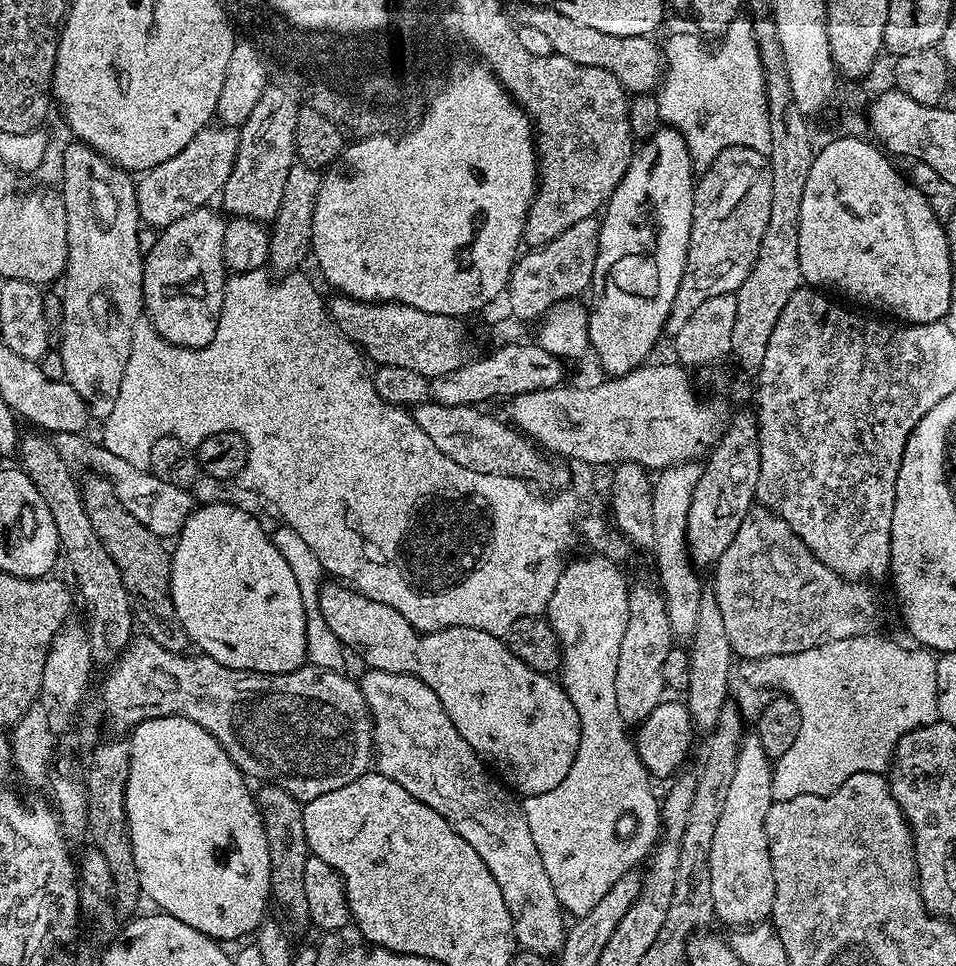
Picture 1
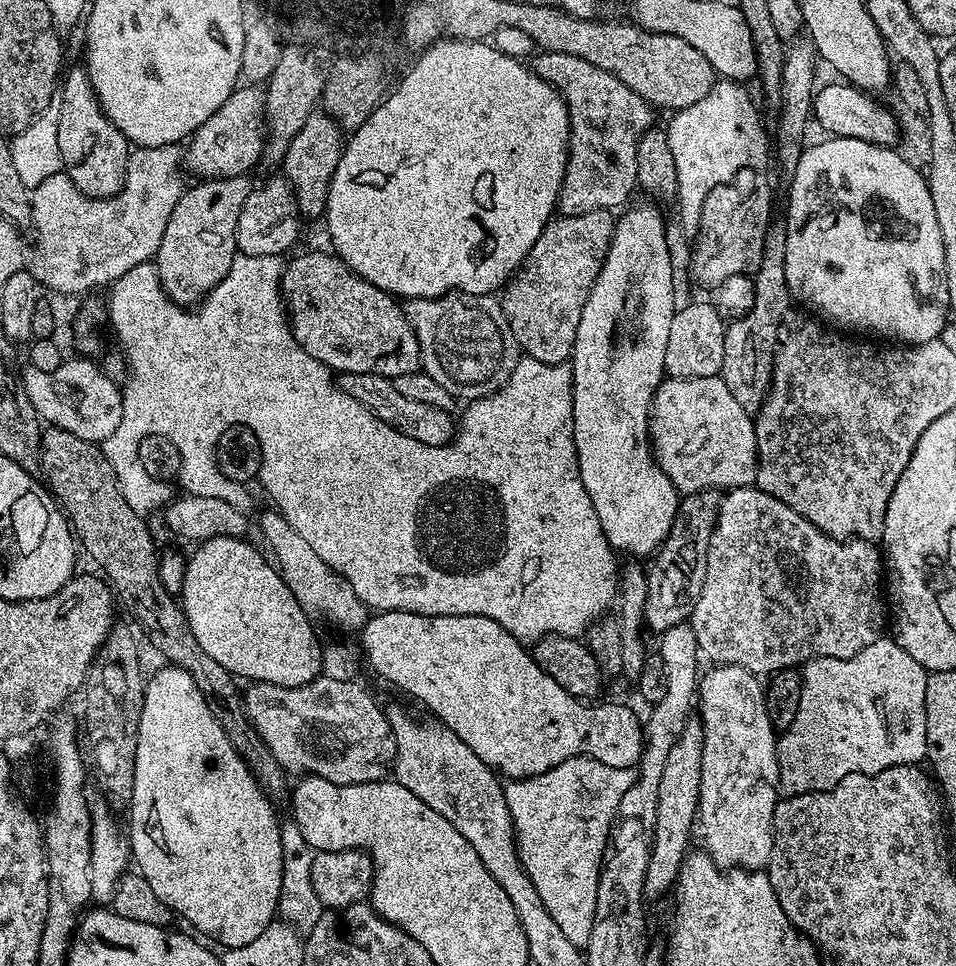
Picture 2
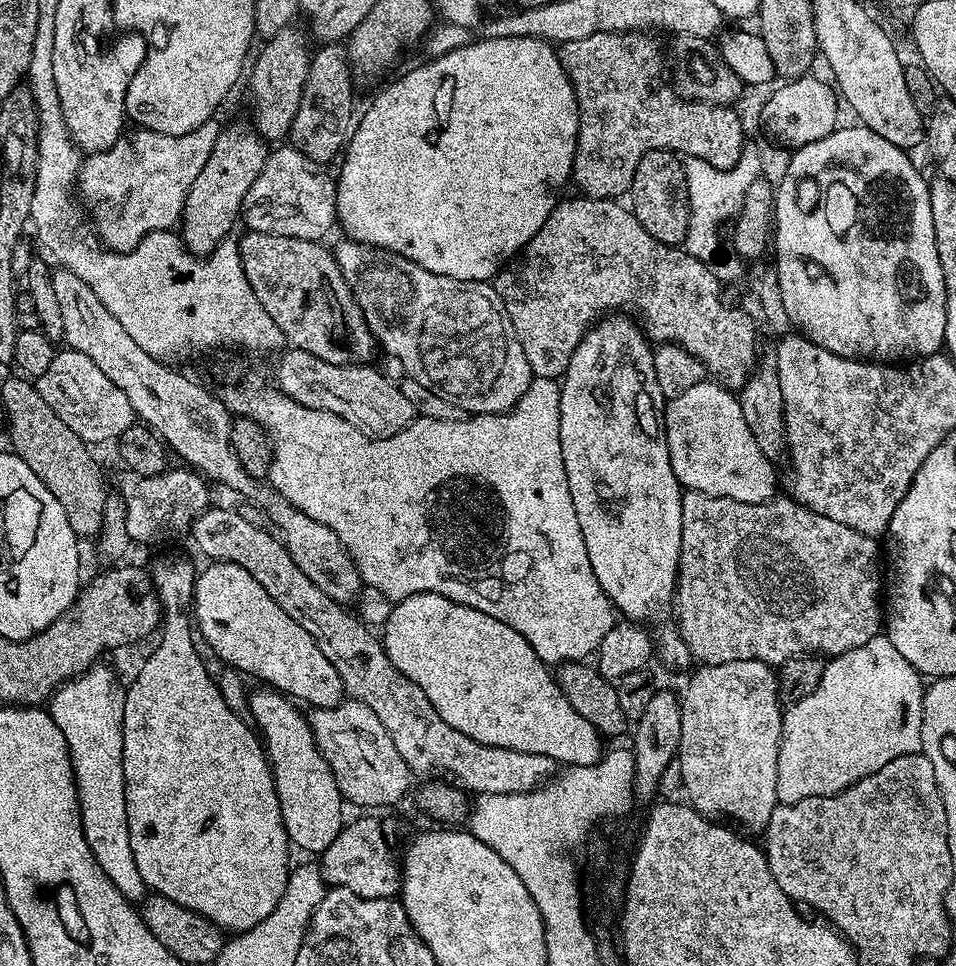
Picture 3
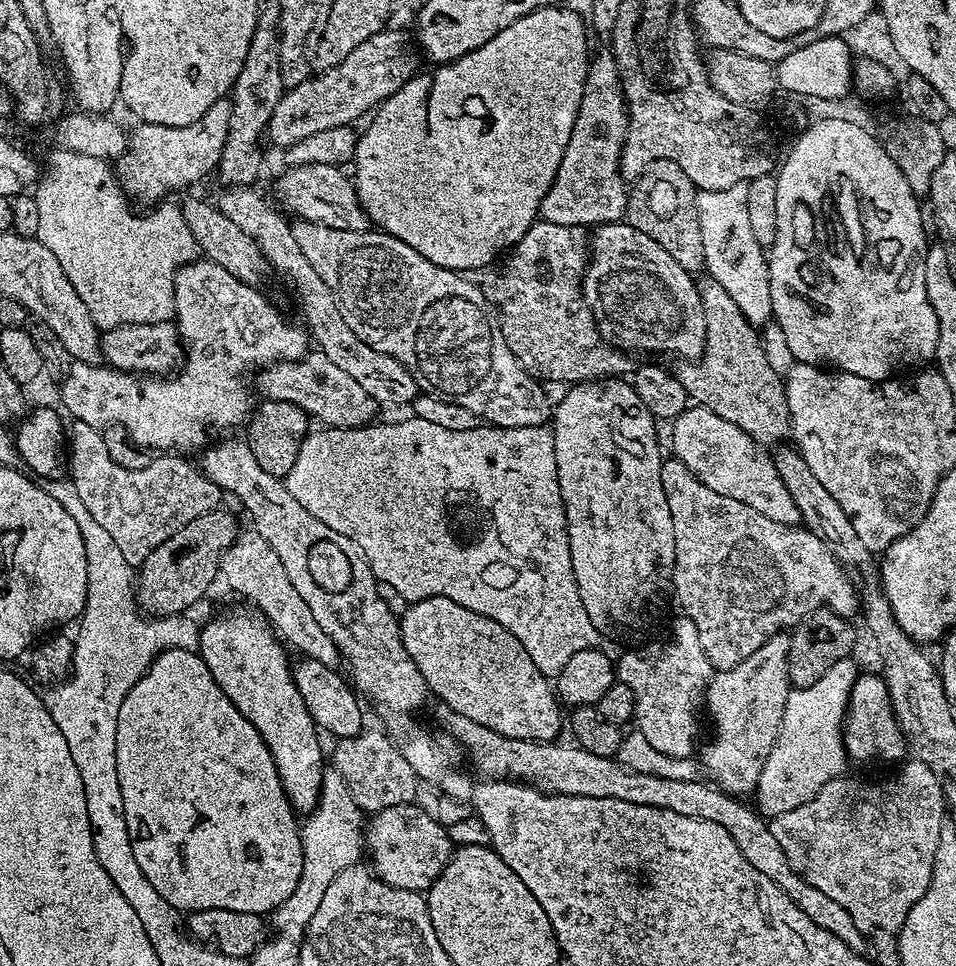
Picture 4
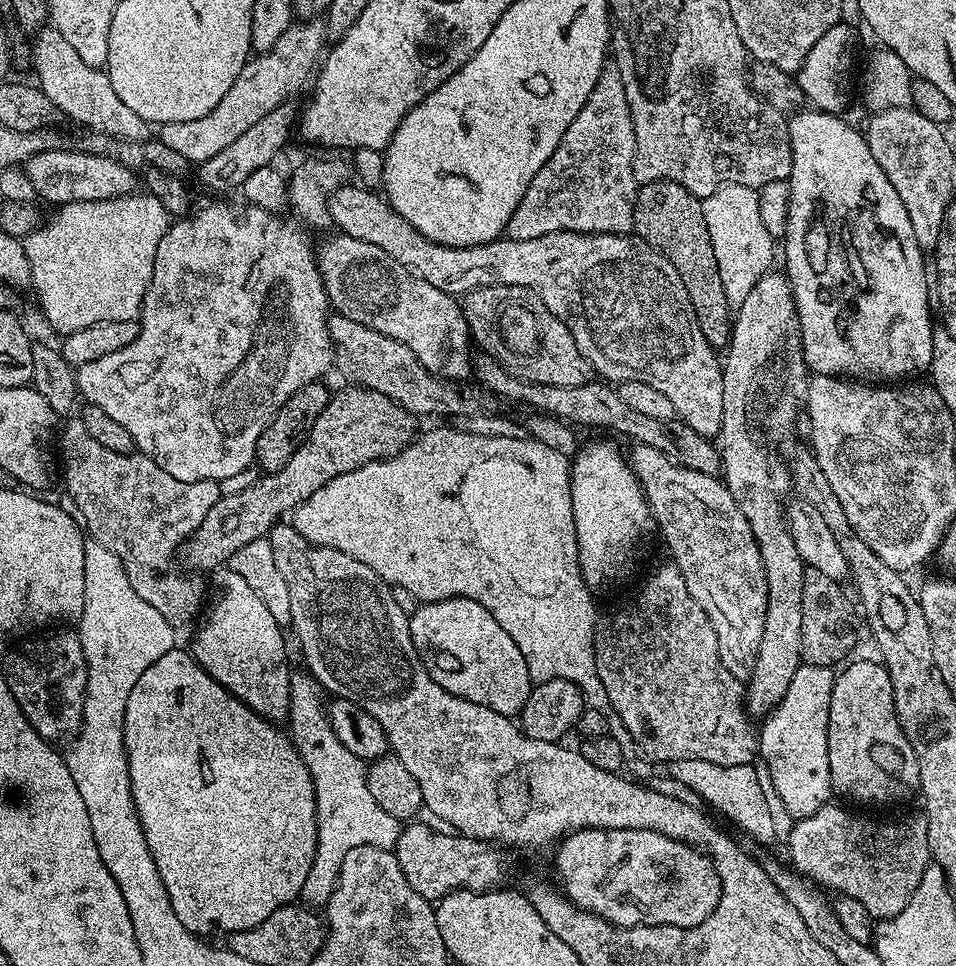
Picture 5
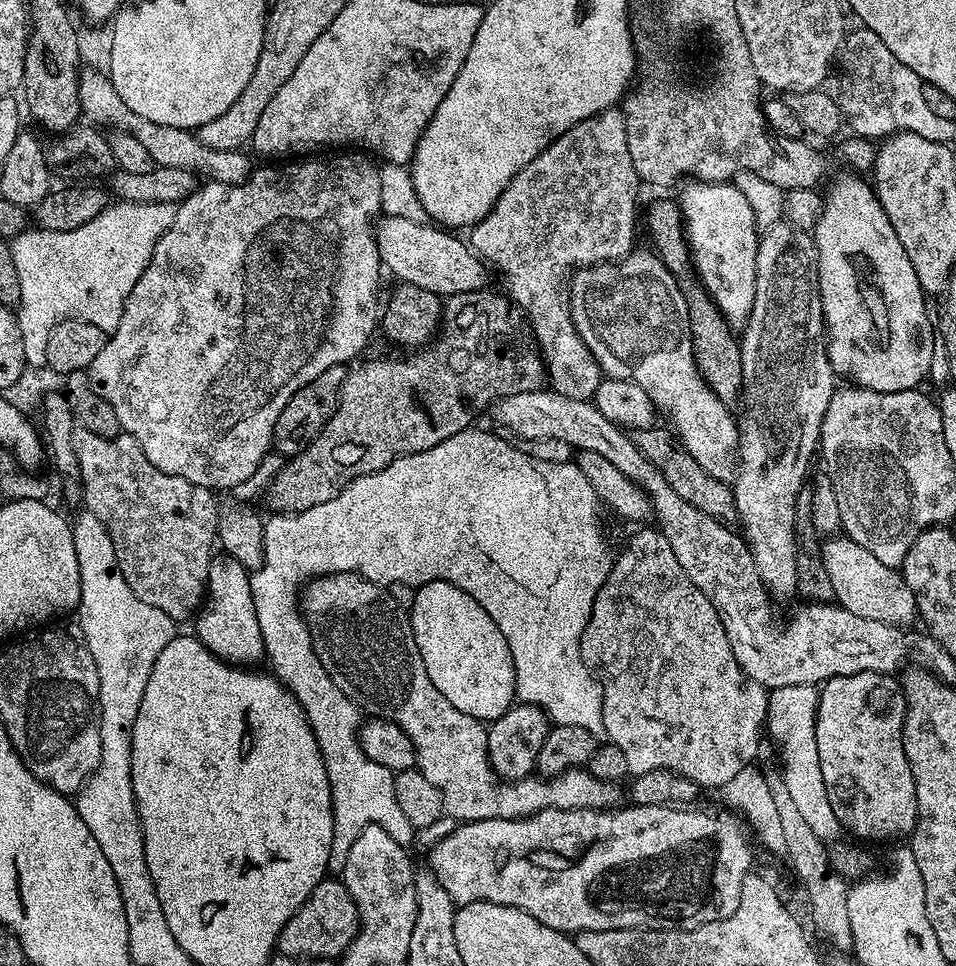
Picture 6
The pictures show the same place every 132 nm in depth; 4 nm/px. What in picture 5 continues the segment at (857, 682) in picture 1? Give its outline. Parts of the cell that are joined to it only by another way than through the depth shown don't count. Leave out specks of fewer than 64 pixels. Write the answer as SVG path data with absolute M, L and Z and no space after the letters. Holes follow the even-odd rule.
M801 663L800 668L790 678L790 686L786 686L786 694L779 700L776 707L768 713L758 732L758 756L763 767L770 770L770 779L774 781L774 790L778 790L778 798L786 810L790 810L795 821L810 818L814 810L829 803L833 795L830 782L830 758L828 757L828 719L830 718L830 698L832 687L836 681L832 668L823 668L813 664Z

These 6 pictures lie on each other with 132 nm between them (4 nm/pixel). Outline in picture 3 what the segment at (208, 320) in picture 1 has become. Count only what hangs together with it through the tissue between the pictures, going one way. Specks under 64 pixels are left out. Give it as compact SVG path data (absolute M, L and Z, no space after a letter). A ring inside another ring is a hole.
M247 123L244 124L232 124L229 128L221 127L218 138L214 142L214 150L210 150L210 158L206 158L206 166L202 166L198 178L194 178L194 186L190 186L190 194L186 194L184 212L180 216L178 232L183 239L184 247L197 258L207 257L215 252L216 247L223 240L229 239L231 232L228 231L231 230L235 220L237 223L246 194L250 190L250 186L254 186L254 178L258 178L258 174L262 174L262 166L268 157L269 145L257 134L255 128Z

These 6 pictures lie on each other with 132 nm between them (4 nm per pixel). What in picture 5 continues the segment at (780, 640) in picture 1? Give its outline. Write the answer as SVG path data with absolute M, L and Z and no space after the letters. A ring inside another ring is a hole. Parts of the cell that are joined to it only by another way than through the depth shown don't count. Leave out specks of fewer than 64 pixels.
M633 443L631 447L632 472L646 494L655 527L664 535L671 563L681 571L690 594L706 610L718 634L722 666L734 678L747 681L758 658L768 597L766 570L750 522L719 475L688 469L652 445Z

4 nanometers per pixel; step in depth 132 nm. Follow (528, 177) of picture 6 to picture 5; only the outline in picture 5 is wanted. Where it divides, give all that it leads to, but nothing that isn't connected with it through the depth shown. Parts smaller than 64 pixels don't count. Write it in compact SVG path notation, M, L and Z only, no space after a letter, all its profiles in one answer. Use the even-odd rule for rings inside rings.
M608 62L605 63L602 74L598 74L598 82L594 82L594 90L590 90L586 106L578 110L578 118L570 122L570 130L562 134L558 150L554 150L546 166L534 174L534 182L526 186L526 194L522 194L522 202L518 202L518 210L514 210L508 223L507 235L514 240L525 240L555 232L631 233L638 191L638 181L634 174L635 149L636 135L630 102L626 102L626 86L622 86L622 74L618 66L615 62Z

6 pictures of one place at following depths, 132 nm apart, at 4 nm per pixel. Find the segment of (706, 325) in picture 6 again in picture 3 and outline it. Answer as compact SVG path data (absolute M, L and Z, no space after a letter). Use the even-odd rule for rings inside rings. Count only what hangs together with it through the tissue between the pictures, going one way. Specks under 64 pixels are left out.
M650 150L642 154L642 162L638 162L638 170L634 170L630 189L630 207L642 222L642 226L659 244L669 246L683 245L688 233L690 210L688 209L688 187L681 157L666 150Z

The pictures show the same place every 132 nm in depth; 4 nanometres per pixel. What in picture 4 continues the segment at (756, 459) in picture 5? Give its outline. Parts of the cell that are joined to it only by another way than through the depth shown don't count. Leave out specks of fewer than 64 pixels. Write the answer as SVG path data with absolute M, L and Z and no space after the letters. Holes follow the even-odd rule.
M787 635L771 636L766 643L758 646L746 662L738 662L738 666L717 671L708 683L708 690L704 694L706 716L712 719L712 741L699 753L698 760L709 772L711 783L723 792L728 792L737 798L744 798L755 793L758 782L762 778L762 770L770 758L776 745L776 739L782 726L782 714L786 710L786 698L790 691L788 682L788 651L790 639Z

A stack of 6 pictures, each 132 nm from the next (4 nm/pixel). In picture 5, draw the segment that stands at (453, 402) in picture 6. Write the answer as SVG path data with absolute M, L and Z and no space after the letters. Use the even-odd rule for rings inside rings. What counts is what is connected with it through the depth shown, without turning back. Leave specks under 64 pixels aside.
M505 284L475 288L473 292L463 297L462 307L464 316L468 319L469 333L475 343L483 351L494 354L502 368L513 375L524 377L530 382L564 387L582 386L583 383L594 380L590 362L582 356L582 350L578 350L578 342L574 342L574 334L570 334L568 327L546 308L540 300L540 295L532 289ZM344 386L341 392L333 391L326 402L326 410L318 414L318 422L314 422L310 434L302 442L302 446L298 446L294 458L290 458L290 462L282 466L282 470L260 474L253 484L248 484L237 492L225 491L220 500L214 502L214 506L210 506L198 530L194 530L194 534L190 534L182 545L182 564L183 560L185 564L183 567L193 568L196 571L193 573L196 574L204 574L200 572L211 574L216 569L225 567L228 559L238 550L242 550L246 542L265 539L276 523L283 521L298 505L306 502L306 498L310 498L314 490L326 486L326 482L342 474L350 474L350 470L358 470L375 460L386 460L389 456L398 455L407 444L416 439L418 435L416 424L418 424L417 417L407 412L398 402L386 398L386 394L378 394L378 390Z

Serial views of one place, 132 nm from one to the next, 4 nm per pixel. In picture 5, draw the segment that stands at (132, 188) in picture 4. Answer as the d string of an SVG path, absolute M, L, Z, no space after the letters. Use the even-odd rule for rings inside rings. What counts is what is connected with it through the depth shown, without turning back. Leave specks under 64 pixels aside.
M304 18L299 22L293 22L286 34L282 34L282 38L274 42L272 49L253 55L248 63L242 66L238 78L234 78L234 86L230 86L230 90L222 94L222 102L218 102L218 106L214 106L210 114L202 114L202 118L194 118L194 122L170 122L159 125L158 139L170 146L170 150L178 150L178 154L182 154L190 162L214 158L214 154L226 150L230 142L246 134L246 130L250 130L254 122L260 122L279 104L291 101L292 95L304 83L309 83L325 51L324 40L326 41L326 24L323 19Z

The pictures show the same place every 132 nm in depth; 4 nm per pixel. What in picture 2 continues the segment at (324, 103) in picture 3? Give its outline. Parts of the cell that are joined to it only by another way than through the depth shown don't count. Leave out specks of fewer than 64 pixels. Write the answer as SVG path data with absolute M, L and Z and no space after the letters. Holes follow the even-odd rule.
M323 110L311 112L302 122L302 128L298 130L298 134L294 134L284 155L282 176L291 186L296 205L305 221L316 219L319 221L323 217L330 194L330 182L334 178L334 170L338 170L341 151L342 129Z

